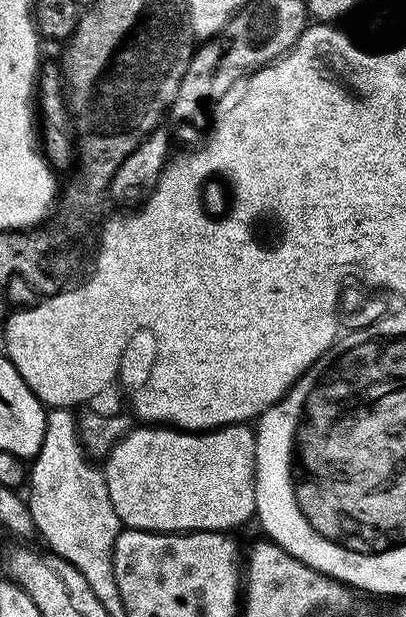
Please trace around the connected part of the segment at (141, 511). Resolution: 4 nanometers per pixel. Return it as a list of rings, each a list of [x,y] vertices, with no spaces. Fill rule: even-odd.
[[[227,424],[224,428],[213,428],[211,432],[182,432],[179,428],[169,428],[167,426],[139,426],[133,427],[124,435],[121,440],[108,453],[106,459],[102,464],[102,471],[104,474],[104,481],[106,482],[106,490],[110,490],[110,502],[114,502],[114,510],[118,514],[121,525],[124,528],[137,528],[143,532],[175,532],[177,534],[182,532],[228,532],[229,530],[236,530],[239,524],[244,524],[248,519],[253,519],[256,516],[256,434],[255,431],[248,424]]]

